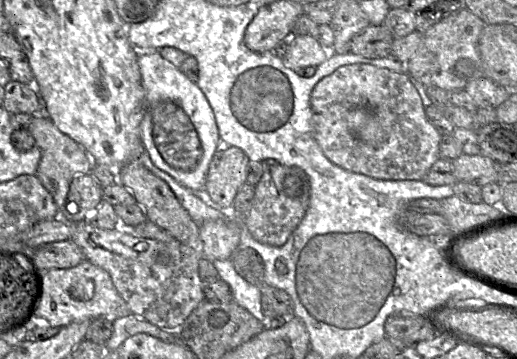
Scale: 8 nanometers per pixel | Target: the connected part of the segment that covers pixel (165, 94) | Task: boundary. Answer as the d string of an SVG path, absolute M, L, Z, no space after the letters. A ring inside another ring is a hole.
M158 50L139 51L138 63L146 94L145 114L140 124L140 137L152 163L179 184L193 191L207 205L212 205L205 185L212 158L223 144L214 112L205 94L197 83L192 82L179 68L164 59Z

